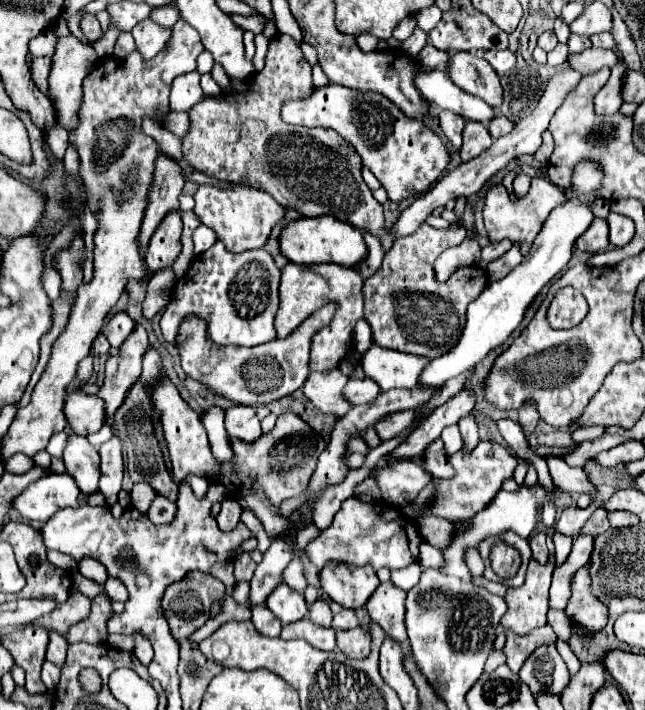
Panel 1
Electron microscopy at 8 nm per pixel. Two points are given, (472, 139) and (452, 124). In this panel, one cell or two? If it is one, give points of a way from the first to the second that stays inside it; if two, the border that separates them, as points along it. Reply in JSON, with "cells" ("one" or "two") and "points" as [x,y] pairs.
{"cells":"two","points":[[459,151],[462,146],[462,133],[464,132],[464,129],[466,129],[466,125],[468,123]]}

